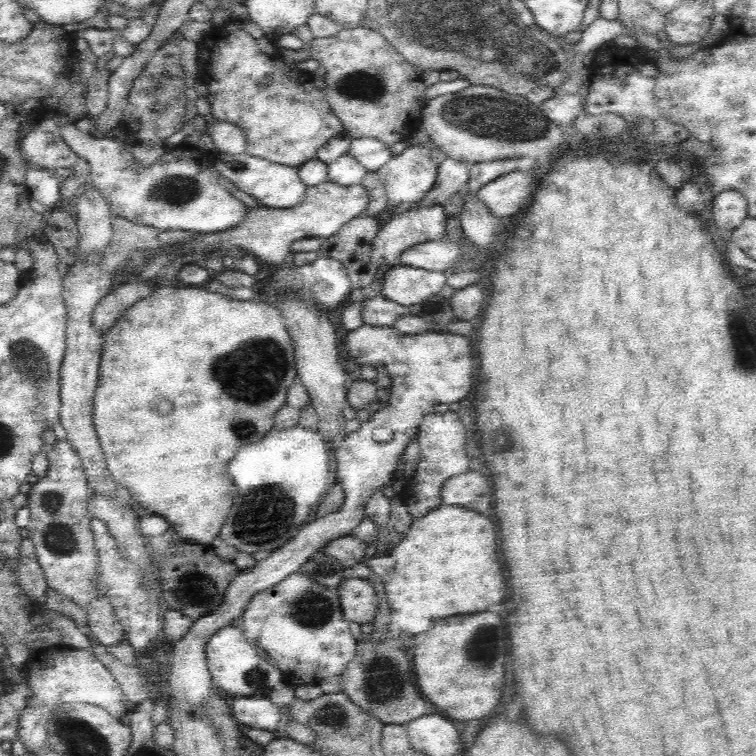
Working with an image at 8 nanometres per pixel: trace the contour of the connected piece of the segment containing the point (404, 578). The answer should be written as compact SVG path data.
M442 503L428 514L413 519L413 523L404 534L404 540L401 538L398 546L392 548L388 555L376 555L366 563L382 578L382 583L386 584L386 600L392 608L392 622L396 622L393 628L396 631L420 634L426 632L438 618L454 614L474 614L480 610L488 610L490 606L496 606L504 600L508 586L504 582L502 566L496 554L496 530L492 520L484 518L474 510L464 510L460 506Z

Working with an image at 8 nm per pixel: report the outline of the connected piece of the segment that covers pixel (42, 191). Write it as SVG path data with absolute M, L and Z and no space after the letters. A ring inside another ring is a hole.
M29 168L24 181L31 196L44 204L47 213L55 208L61 195L60 176L54 170Z

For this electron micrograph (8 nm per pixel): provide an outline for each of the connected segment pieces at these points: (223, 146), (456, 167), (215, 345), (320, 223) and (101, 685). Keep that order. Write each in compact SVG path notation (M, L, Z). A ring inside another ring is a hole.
M209 119L208 135L216 143L219 153L244 154L246 150L246 135L240 127L229 122Z
M445 155L441 160L437 170L435 185L424 195L420 202L412 204L410 208L416 205L443 205L455 192L466 187L470 178L468 163Z
M163 285L152 290L146 298L127 309L111 330L103 334L104 345L100 361L100 378L93 400L93 425L103 449L107 469L119 485L132 492L132 496L142 504L138 510L147 514L158 514L170 524L182 540L196 544L210 545L220 534L230 508L232 508L232 480L228 478L228 462L236 456L236 450L244 444L258 442L268 434L276 410L287 403L287 390L297 379L293 341L277 306L260 300L238 300L222 293L209 292L205 286L178 288Z
M328 179L316 186L307 187L302 202L292 208L274 209L266 206L247 208L244 218L236 226L220 230L216 234L214 232L202 234L202 238L179 242L175 245L174 253L192 254L197 258L216 250L242 248L248 254L258 256L260 260L266 260L270 264L280 264L286 258L293 242L306 236L328 238L336 234L343 224L364 213L366 206L368 206L368 191L364 186L339 185Z
M51 646L32 649L22 670L23 680L30 687L31 703L20 713L17 735L21 745L34 753L43 748L47 740L50 712L60 704L88 702L107 710L116 720L131 713L136 705L124 697L120 683L115 676L98 660L92 650L82 650L68 646Z

